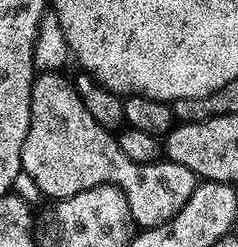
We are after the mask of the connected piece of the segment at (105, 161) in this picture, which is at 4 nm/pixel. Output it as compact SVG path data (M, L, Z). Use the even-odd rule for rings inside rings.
M40 73L32 81L32 104L30 105L30 125L26 133L26 141L22 145L20 166L25 176L32 178L32 183L44 195L49 195L52 201L69 199L86 189L94 189L111 184L123 193L128 202L130 219L137 228L147 229L168 223L190 201L190 193L194 193L198 176L186 165L153 161L135 163L119 148L117 136L109 128L98 125L94 117L90 117L86 105L82 105L80 95L75 86L64 80L60 73Z

